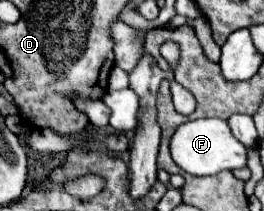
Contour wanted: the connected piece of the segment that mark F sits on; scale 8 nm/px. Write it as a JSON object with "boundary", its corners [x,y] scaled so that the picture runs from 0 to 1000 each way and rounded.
{"boundary":[[[742,564],[682,592],[644,668],[644,716],[659,773],[720,829],[818,829],[848,801],[879,810],[932,782],[932,697],[879,649],[871,602],[841,564]]]}

